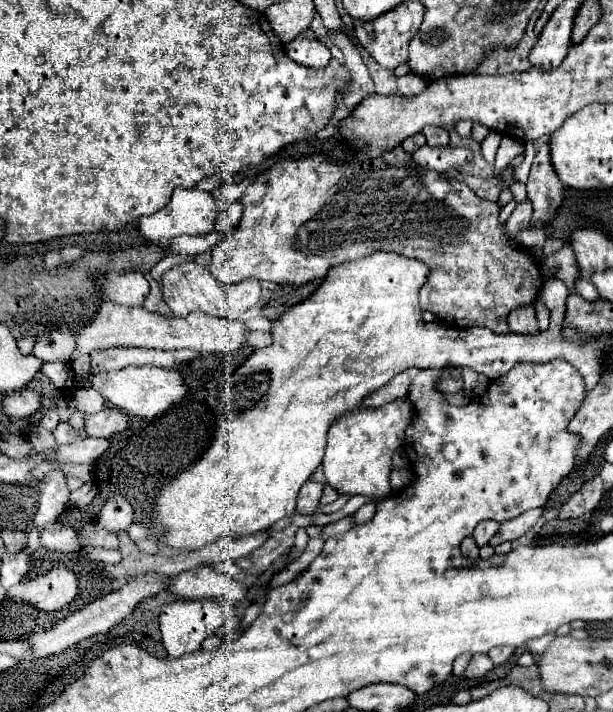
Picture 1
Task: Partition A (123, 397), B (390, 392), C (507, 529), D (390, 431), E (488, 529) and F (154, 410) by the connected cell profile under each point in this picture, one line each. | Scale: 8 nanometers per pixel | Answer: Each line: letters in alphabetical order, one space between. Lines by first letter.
A F
B
C
D
E

